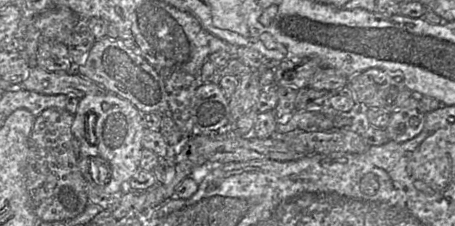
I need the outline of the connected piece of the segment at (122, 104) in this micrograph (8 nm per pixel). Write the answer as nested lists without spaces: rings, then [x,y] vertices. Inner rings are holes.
[[[109,92],[90,94],[80,99],[72,124],[73,148],[78,167],[91,187],[105,194],[127,189],[128,181],[141,169],[143,137],[147,129],[143,114],[128,100]],[[90,128],[96,137],[95,144],[89,141]],[[92,158],[102,158],[110,164],[111,179],[107,184],[97,185],[93,182],[90,173]]]

